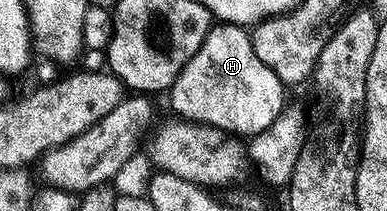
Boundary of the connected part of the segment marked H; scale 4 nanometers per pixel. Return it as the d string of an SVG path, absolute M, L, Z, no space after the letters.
M219 22L207 31L201 50L177 74L169 97L176 117L192 120L194 124L212 124L222 132L250 138L273 126L285 106L283 92L285 86L277 74L257 58L250 31L237 24Z

